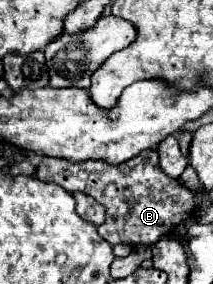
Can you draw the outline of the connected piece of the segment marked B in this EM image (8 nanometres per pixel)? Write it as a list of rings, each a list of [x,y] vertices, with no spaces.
[[[143,151],[119,167],[95,159],[73,163],[67,159],[43,157],[43,161],[37,165],[35,177],[39,181],[57,183],[69,193],[79,191],[99,201],[106,209],[106,219],[97,230],[111,245],[155,245],[163,235],[173,233],[175,227],[195,211],[191,191],[185,189],[177,179],[163,173],[157,151]]]

